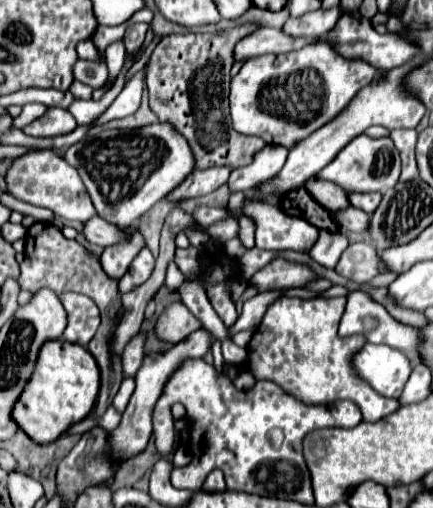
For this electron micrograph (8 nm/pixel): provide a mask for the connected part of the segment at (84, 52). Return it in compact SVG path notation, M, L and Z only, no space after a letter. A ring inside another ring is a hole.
M91 39L79 43L79 47L77 47L77 55L79 55L79 59L93 59L93 61L101 61L101 59L99 59L99 51L97 51L97 47L93 45Z

